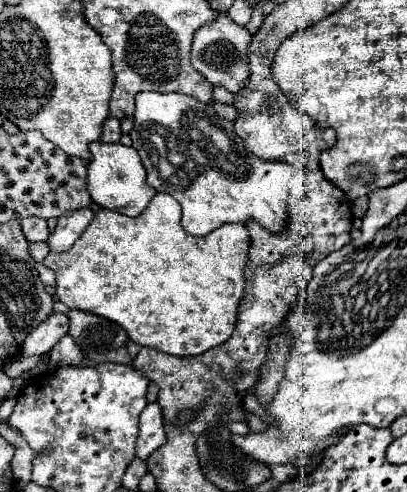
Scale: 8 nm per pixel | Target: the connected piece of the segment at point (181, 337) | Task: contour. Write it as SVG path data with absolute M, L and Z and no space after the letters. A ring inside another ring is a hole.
M157 192L153 196L153 200L149 202L149 206L143 210L141 216L137 218L129 218L111 210L99 210L93 218L93 222L87 226L87 230L77 238L77 242L73 244L73 248L65 254L49 254L43 264L47 268L51 268L55 272L55 296L71 310L83 310L83 312L91 312L97 316L103 316L115 324L119 324L127 336L131 338L131 342L139 344L139 346L149 346L149 348L157 348L165 354L173 354L173 356L195 356L195 354L203 354L219 344L225 342L225 338L229 338L235 330L237 324L237 306L239 300L243 296L245 290L245 264L247 264L247 252L249 252L249 230L241 224L225 224L219 226L217 230L209 232L207 236L195 238L187 232L183 232L181 228L181 206L165 192Z

